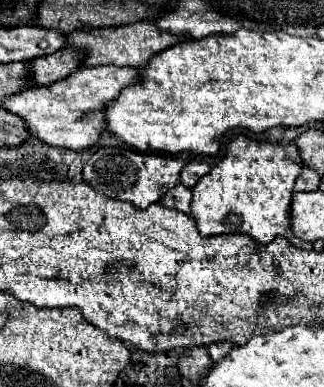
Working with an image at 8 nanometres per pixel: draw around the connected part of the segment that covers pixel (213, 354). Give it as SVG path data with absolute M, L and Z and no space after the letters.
M212 344L212 346L208 346L208 352L210 352L210 358L214 360L214 362L218 362L218 360L222 360L228 352L232 350L232 344Z

